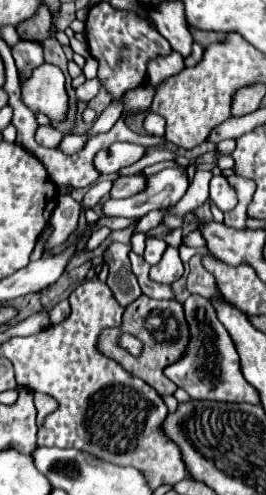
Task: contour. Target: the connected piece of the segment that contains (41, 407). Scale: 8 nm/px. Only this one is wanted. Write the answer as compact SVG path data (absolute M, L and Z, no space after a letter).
M35 394L35 407L37 410L37 424L41 426L43 420L57 408L57 402L47 394Z

